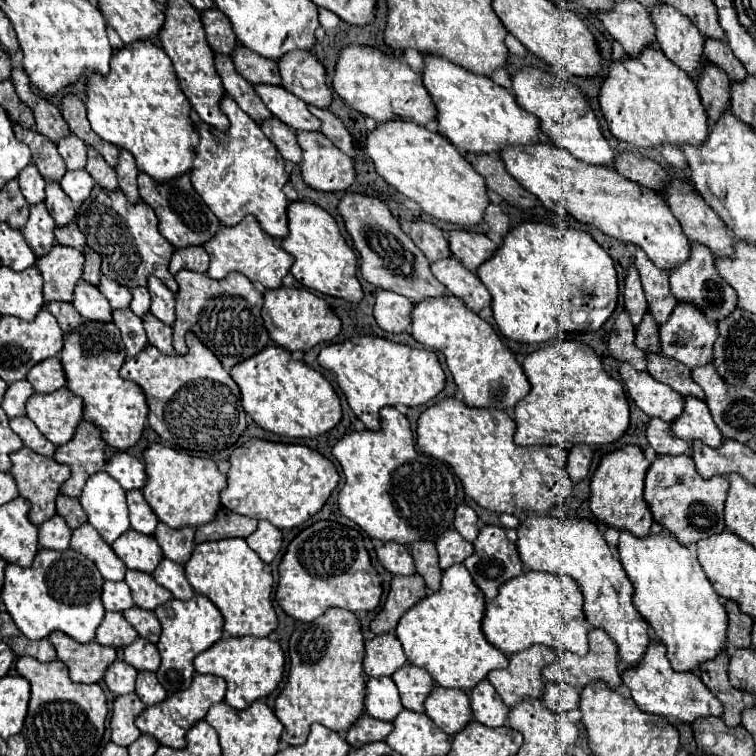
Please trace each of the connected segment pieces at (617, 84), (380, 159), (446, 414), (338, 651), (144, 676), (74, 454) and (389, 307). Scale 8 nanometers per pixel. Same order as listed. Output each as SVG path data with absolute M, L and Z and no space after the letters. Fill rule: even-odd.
M655 45L645 47L637 57L611 59L607 77L601 79L599 107L611 133L637 147L661 147L665 143L699 145L709 129L695 81Z
M383 121L367 133L365 151L373 159L377 173L399 193L417 201L417 205L431 217L461 227L471 227L483 221L489 203L485 179L441 133L433 133L411 121Z
M447 397L425 409L417 423L417 447L449 463L461 479L465 493L489 511L533 511L541 515L573 493L573 483L566 471L568 450L552 445L515 445L515 423L501 409L469 407L465 401Z
M327 609L321 617L295 627L289 639L289 677L275 701L275 715L283 723L281 739L289 745L301 745L307 739L309 725L321 723L337 733L345 733L365 711L365 675L363 675L363 635L357 617L347 609Z
M139 671L135 693L145 701L145 705L155 705L167 697L165 689L161 687L153 671Z
M81 421L75 437L69 443L59 445L53 459L71 467L71 477L61 485L61 493L79 497L87 477L101 471L105 465L105 441L95 425Z
M377 289L377 301L375 301L375 319L377 325L389 333L401 333L407 331L411 325L411 307L413 303L393 291L387 289Z

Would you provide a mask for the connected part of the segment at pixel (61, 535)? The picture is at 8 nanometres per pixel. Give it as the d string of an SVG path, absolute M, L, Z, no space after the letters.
M59 515L39 525L39 547L43 549L63 551L69 547L69 539L71 539L71 529Z

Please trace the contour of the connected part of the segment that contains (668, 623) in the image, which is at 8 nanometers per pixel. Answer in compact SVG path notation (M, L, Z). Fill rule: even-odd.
M619 531L619 559L627 571L635 595L633 605L655 629L657 639L667 647L667 657L677 671L697 671L707 659L713 659L727 645L727 613L719 603L697 557L685 549L669 531L637 537L631 531Z

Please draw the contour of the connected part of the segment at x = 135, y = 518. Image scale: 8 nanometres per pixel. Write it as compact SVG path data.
M139 489L127 491L127 505L129 505L131 529L135 529L139 533L145 533L145 535L153 535L159 519L153 513L153 509L147 505L147 501L143 499L143 493Z

